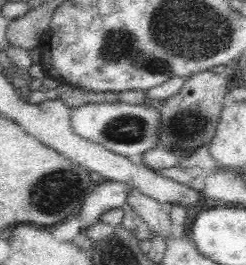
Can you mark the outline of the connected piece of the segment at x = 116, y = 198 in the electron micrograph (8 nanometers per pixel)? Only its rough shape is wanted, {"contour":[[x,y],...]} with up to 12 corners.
{"contour":[[108,179],[83,201],[82,230],[126,204],[134,190]]}

